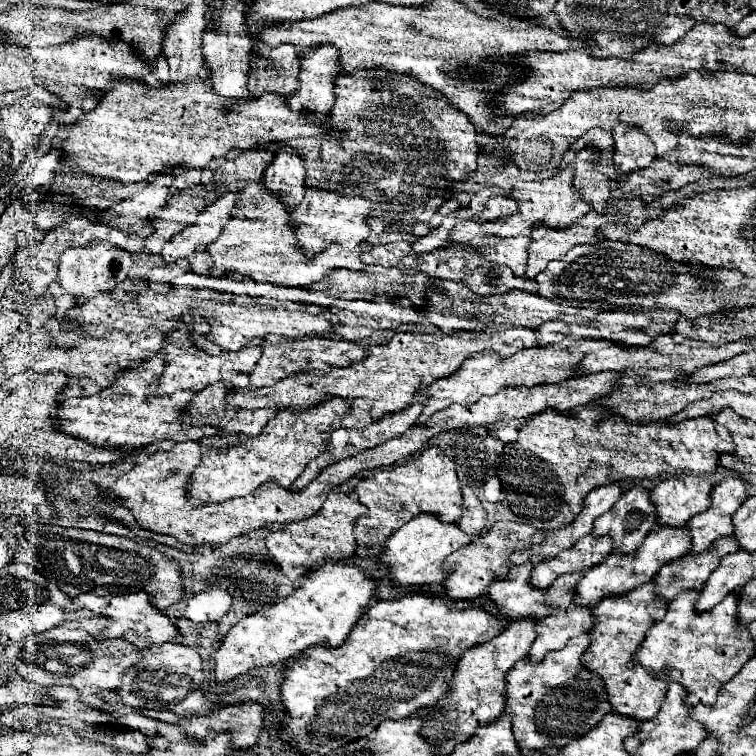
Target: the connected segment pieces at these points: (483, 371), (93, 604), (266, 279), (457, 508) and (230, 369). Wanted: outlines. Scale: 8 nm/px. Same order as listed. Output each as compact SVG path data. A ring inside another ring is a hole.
M531 347L531 349L521 349L519 353L501 359L495 353L475 353L471 357L467 357L463 361L463 367L459 367L459 371L455 371L455 375L437 379L435 383L429 383L427 387L423 387L423 391L419 391L419 395L415 395L415 399L409 403L421 403L423 411L417 417L415 425L425 423L433 413L447 409L451 403L459 403L459 405L471 405L475 403L479 397L483 395L495 395L499 389L505 387L533 387L533 385L543 385L543 383L561 383L565 379L569 379L573 375L573 367L581 361L579 357L569 359L569 353L559 353L553 351L551 347ZM515 377L519 379L519 383L515 383Z
M139 591L139 593L123 593L123 595L95 595L95 593L83 593L83 595L77 595L71 599L71 611L79 611L79 609L89 609L93 611L95 615L101 615L101 617L107 617L111 619L109 625L97 635L97 639L113 639L113 637L121 637L121 633L125 631L133 631L135 635L155 643L155 645L161 645L161 643L181 643L183 639L179 637L179 631L171 625L169 617L165 617L163 613L159 613L159 609L155 609L151 605L151 595L147 595L145 591Z
M247 181L241 185L235 197L235 207L231 211L231 217L249 223L223 227L217 241L207 247L209 255L213 257L213 267L211 267L213 277L239 273L257 283L273 283L283 287L309 287L311 283L321 281L325 275L333 273L339 267L363 269L365 265L359 261L359 255L371 249L369 243L361 243L353 251L333 245L329 251L319 253L315 259L303 257L303 253L295 247L295 233L287 223L289 209L283 207L279 199L275 199L275 193L269 193L263 187L263 181Z
M439 447L425 449L417 459L409 463L381 471L371 479L357 483L357 497L369 509L367 517L361 517L355 525L359 545L381 551L385 541L407 521L419 513L433 513L443 523L459 523L461 519L461 487L455 473L455 463L445 457Z
M186 327L175 330L165 338L164 342L165 344L167 343L167 347L163 347L165 369L163 369L161 377L159 377L159 387L157 387L159 395L171 395L177 389L181 389L181 391L195 391L197 393L197 391L205 389L207 385L219 383L219 381L225 383L231 389L243 389L243 387L247 387L247 383L235 383L235 381L247 379L253 373L253 369L255 369L255 365L257 365L257 361L261 357L261 347L259 345L245 347L245 349L241 349L237 353L223 353L223 355L213 357L213 355L207 355L207 353L195 349L195 346L189 343L188 337L189 329ZM171 345L177 349L171 349Z

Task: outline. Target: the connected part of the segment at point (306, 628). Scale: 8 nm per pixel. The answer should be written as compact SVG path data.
M325 563L307 575L305 587L295 589L289 597L263 611L245 617L227 633L215 653L215 681L227 683L257 667L287 663L311 645L321 643L339 647L347 639L355 621L369 609L373 597L375 581L361 569L341 563Z

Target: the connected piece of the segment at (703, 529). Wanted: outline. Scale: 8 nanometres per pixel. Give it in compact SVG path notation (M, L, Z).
M733 475L711 491L711 507L687 523L693 543L691 553L703 553L711 547L711 543L733 533L731 515L747 499L747 487L749 485L739 475Z

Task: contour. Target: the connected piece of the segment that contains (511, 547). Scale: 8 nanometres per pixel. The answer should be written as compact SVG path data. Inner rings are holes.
M501 521L493 525L485 535L475 537L467 547L451 553L447 557L447 563L443 565L447 571L447 577L443 581L445 593L451 601L473 601L479 595L485 595L487 587L491 581L497 579L497 573L503 575L509 569L509 555L518 550L525 550L531 545L539 544L545 535L537 531L530 524L517 523L512 521ZM517 526L522 526L517 527ZM525 527L525 528L524 528Z

